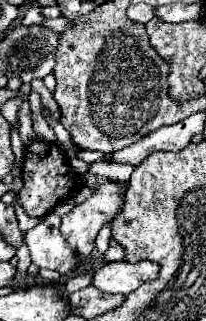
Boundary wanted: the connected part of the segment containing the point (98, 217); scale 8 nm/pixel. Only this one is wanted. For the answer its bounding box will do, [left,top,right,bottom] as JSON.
[60,174,124,262]

